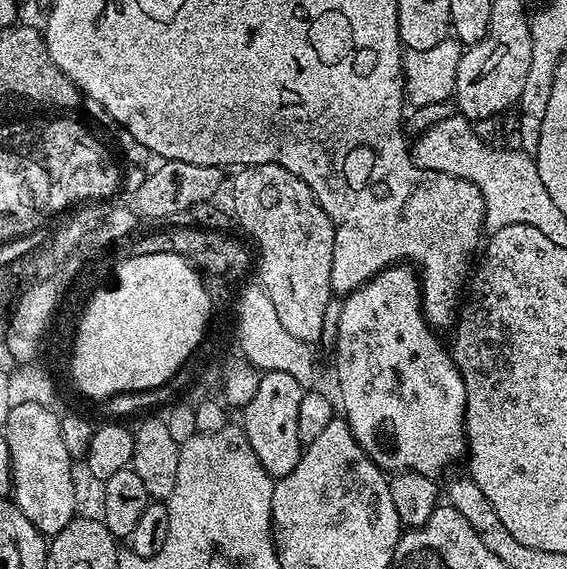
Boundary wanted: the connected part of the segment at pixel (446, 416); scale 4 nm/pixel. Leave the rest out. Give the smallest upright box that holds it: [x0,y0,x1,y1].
[333,263,465,478]

